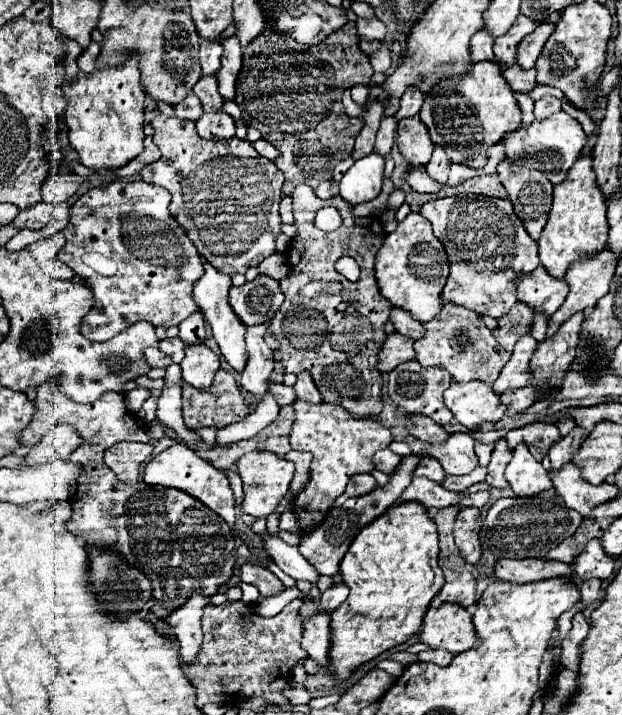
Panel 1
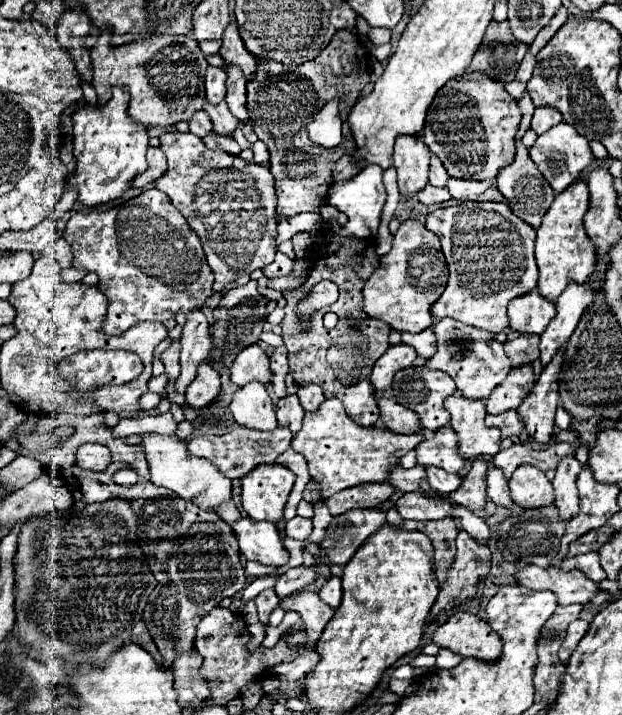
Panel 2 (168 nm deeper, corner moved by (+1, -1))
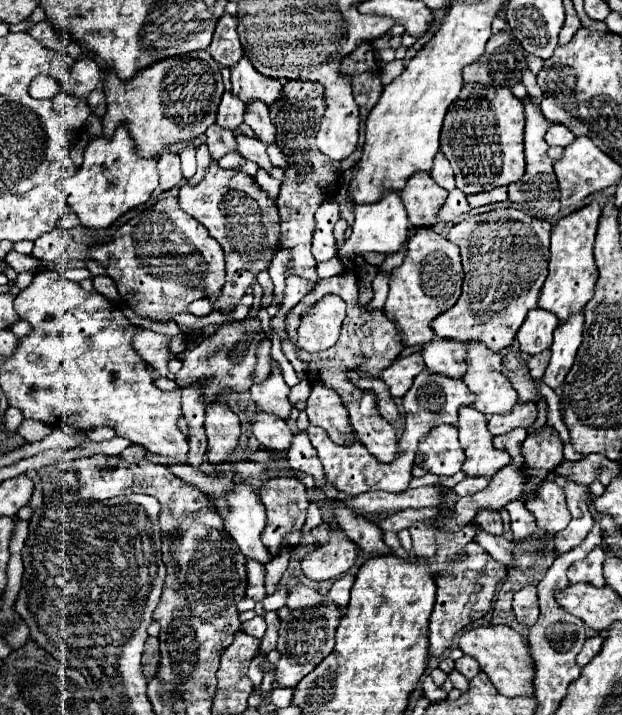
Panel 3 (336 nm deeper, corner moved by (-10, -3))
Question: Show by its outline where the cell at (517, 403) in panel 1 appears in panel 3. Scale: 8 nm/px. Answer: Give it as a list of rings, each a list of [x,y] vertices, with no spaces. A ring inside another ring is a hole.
[[[516,430],[516,432],[508,432],[508,436],[496,436],[494,438],[494,446],[496,448],[502,448],[510,454],[512,458],[512,464],[522,464],[522,442],[526,438],[526,430]]]

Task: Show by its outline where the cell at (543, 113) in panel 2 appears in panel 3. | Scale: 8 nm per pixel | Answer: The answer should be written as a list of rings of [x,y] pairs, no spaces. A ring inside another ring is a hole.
[[[550,124],[546,132],[546,142],[550,146],[568,146],[574,142],[574,138],[576,136],[568,128],[564,128],[564,124]]]

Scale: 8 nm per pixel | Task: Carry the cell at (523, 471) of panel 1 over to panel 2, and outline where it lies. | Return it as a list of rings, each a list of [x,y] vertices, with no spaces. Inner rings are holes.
[[[519,466],[509,478],[511,498],[521,508],[539,508],[553,502],[553,486],[535,466]]]

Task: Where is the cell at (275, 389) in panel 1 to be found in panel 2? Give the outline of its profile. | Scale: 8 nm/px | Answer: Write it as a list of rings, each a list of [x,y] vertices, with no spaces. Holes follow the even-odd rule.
[[[285,396],[275,404],[275,412],[277,412],[277,422],[279,426],[289,426],[291,432],[297,432],[301,428],[301,418],[305,414],[303,406],[299,404],[297,396]]]

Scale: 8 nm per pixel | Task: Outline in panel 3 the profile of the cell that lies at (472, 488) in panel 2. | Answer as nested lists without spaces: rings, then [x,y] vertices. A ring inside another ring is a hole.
[[[480,512],[480,516],[476,516],[476,524],[480,530],[494,534],[494,536],[502,536],[502,520],[498,512]]]

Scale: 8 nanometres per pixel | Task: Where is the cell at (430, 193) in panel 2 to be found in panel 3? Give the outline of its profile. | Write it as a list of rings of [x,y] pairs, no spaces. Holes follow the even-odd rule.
[[[456,188],[448,194],[448,204],[444,204],[444,208],[440,210],[440,220],[442,222],[456,222],[468,212],[470,212],[470,204],[466,200],[466,194]]]

